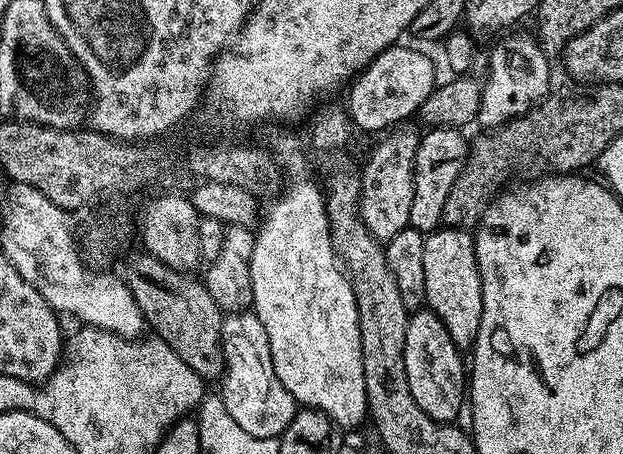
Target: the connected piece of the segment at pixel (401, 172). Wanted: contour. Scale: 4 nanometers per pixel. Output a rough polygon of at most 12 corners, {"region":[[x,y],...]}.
{"region":[[420,129],[361,168],[361,218],[381,242],[409,227]]}

